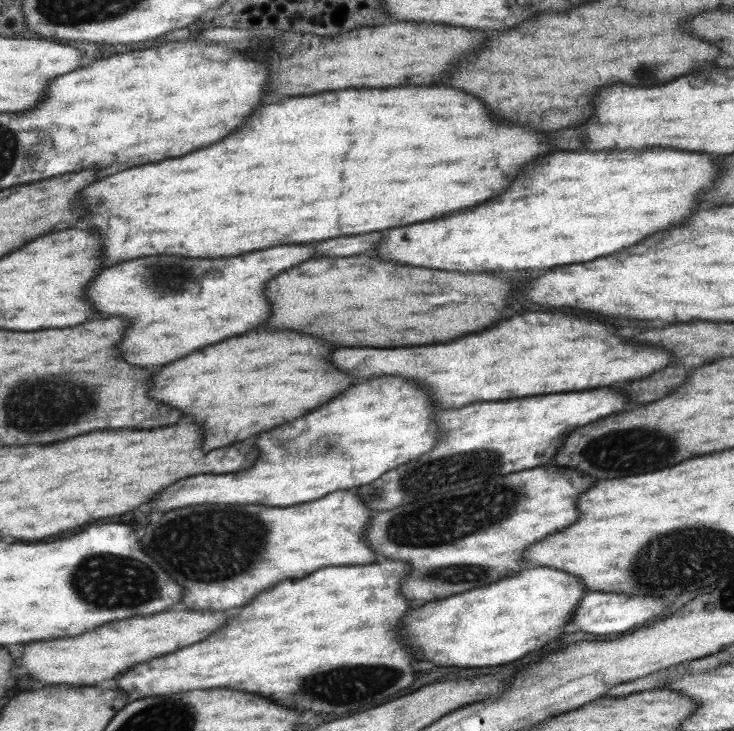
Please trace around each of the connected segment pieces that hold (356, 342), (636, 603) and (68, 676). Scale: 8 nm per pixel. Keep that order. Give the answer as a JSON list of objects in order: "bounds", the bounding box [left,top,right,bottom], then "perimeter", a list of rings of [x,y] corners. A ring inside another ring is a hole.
[{"bounds":[267,254,513,346],"perimeter":[[[369,254],[349,256],[349,258],[311,258],[301,266],[293,266],[285,274],[277,274],[269,282],[269,302],[273,302],[273,318],[269,318],[267,328],[289,328],[301,330],[303,334],[317,334],[327,342],[337,342],[341,346],[423,346],[449,342],[457,336],[475,334],[477,330],[487,330],[495,316],[503,312],[509,302],[513,284],[509,280],[491,278],[485,272],[447,272],[447,270],[427,270],[415,266],[403,266],[393,262],[377,260]]]},{"bounds":[570,592,665,634],"perimeter":[[[585,592],[585,600],[581,600],[578,606],[581,610],[576,610],[570,619],[573,625],[577,626],[577,630],[581,632],[589,632],[589,634],[619,634],[631,628],[639,629],[639,626],[647,625],[649,620],[653,620],[655,616],[661,614],[661,610],[665,610],[665,602],[663,598],[649,598],[649,596],[623,596],[623,594],[609,594],[609,592]]]},{"bounds":[23,611,225,686],"perimeter":[[[166,611],[145,616],[109,622],[101,630],[91,630],[75,638],[61,638],[49,642],[35,642],[25,648],[23,664],[35,680],[47,684],[91,686],[101,680],[115,678],[135,664],[143,664],[155,656],[175,652],[183,646],[195,644],[225,624],[225,612]]]}]

